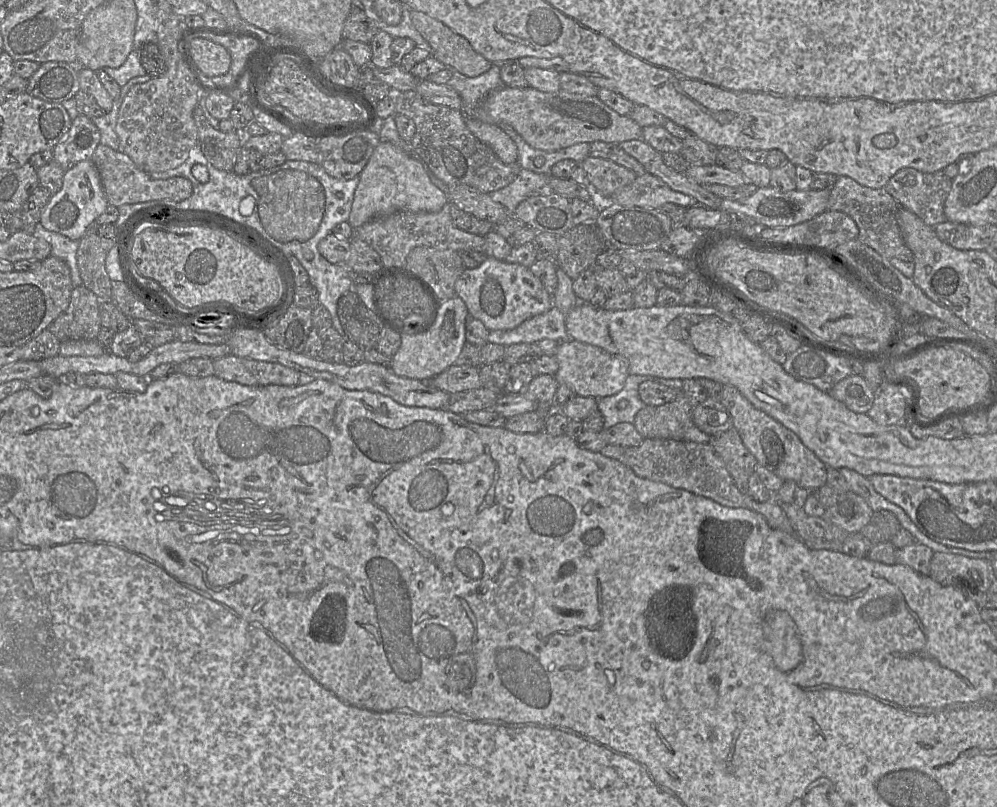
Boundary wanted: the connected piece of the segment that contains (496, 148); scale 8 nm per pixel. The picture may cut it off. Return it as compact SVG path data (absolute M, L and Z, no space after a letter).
M465 117L470 132L481 142L489 146L505 164L518 162L518 149L515 142L497 125L478 119Z

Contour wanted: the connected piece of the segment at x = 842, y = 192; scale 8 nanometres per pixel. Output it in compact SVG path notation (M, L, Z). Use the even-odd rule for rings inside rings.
M837 176L827 203L828 211L840 211L849 215L857 224L859 234L857 240L873 248L882 256L891 259L905 245L897 222L899 203L884 189L873 189L862 186L846 176Z

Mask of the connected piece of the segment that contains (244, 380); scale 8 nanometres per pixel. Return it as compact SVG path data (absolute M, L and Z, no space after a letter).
M228 354L213 359L214 375L249 386L295 386L300 372L274 362L258 361Z

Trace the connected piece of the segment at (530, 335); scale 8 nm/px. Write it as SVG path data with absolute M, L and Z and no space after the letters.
M555 306L543 314L525 320L514 329L489 331L487 342L507 347L516 343L536 343L543 339L557 342L569 339L565 315Z

